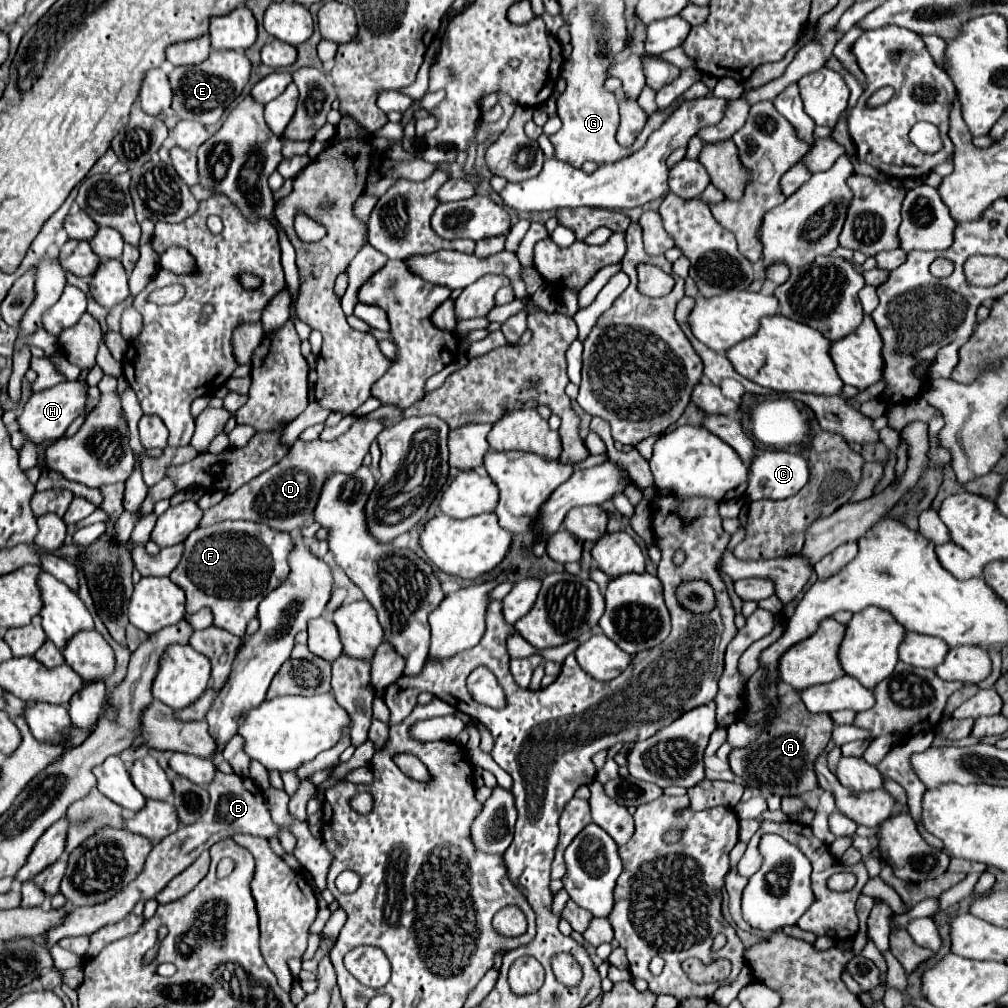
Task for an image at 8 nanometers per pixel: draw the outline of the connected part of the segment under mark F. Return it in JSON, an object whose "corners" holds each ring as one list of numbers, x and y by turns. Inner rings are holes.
{"corners":[[218,522,208,528,198,528,186,538,186,550,182,562,170,574,172,582,186,592,186,612,194,614,202,606,210,606,214,612,214,624,244,636,246,626,256,618,256,606,268,594,268,584,280,584,280,578,288,578,288,556,294,550,290,534,268,528,258,522],[234,572,242,572,244,580,236,580]]}

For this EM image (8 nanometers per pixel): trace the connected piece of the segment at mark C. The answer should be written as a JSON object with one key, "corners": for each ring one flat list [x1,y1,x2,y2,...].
{"corners":[[784,450,758,452,750,464,748,490,750,500,784,500,800,492,810,480,808,460]]}

